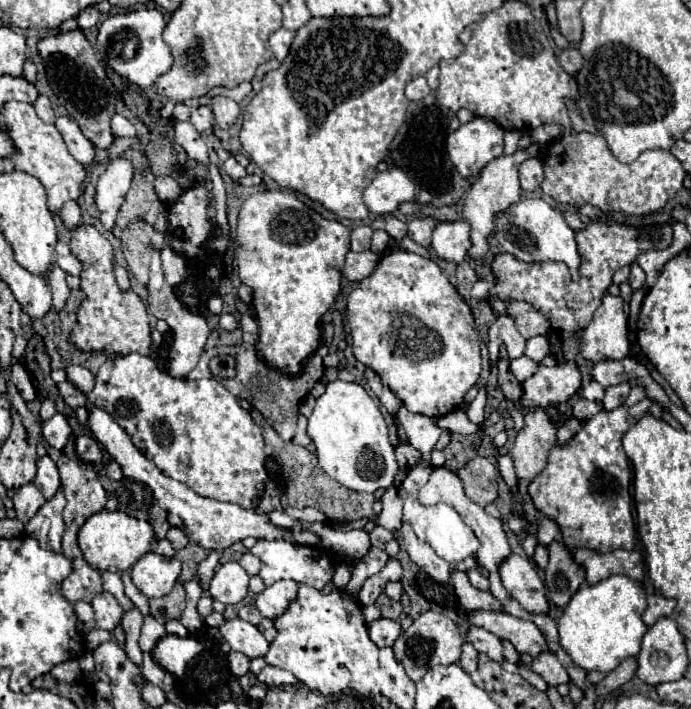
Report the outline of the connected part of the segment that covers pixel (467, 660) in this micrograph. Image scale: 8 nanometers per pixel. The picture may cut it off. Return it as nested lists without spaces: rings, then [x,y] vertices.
[[[465,642],[459,664],[461,664],[461,668],[463,668],[467,674],[473,674],[473,672],[477,670],[477,656],[479,656],[479,652],[477,652],[469,642]]]

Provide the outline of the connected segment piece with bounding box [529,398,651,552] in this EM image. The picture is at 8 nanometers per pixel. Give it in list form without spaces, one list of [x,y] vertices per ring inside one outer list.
[[[645,398],[639,404],[627,408],[619,406],[611,412],[603,410],[595,414],[593,418],[585,420],[585,426],[567,446],[553,446],[547,468],[529,484],[529,494],[537,506],[539,512],[543,512],[547,518],[557,522],[563,542],[569,548],[589,548],[595,552],[611,552],[617,548],[633,550],[637,542],[636,524],[631,516],[631,466],[623,452],[621,438],[623,434],[649,410],[651,400]]]

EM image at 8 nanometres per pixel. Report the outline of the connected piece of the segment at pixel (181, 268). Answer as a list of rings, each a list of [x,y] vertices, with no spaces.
[[[165,248],[165,250],[161,250],[161,260],[163,260],[165,280],[171,286],[177,286],[179,282],[185,280],[185,276],[187,276],[187,264],[185,264],[185,260],[179,254],[175,254],[171,248]]]

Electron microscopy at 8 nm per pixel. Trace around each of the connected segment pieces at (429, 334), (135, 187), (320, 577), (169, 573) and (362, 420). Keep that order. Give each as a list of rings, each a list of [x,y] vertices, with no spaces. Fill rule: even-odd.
[[[393,248],[393,250],[387,250],[387,254],[381,256],[379,260],[379,266],[375,268],[375,272],[361,280],[357,284],[357,290],[353,290],[348,296],[347,302],[347,325],[350,330],[352,339],[353,354],[355,358],[373,368],[385,386],[389,386],[399,398],[401,402],[405,404],[405,408],[409,412],[415,412],[415,414],[423,414],[423,416],[431,416],[431,418],[439,418],[439,416],[445,416],[453,410],[457,410],[461,404],[463,404],[463,398],[465,394],[475,386],[475,382],[479,380],[479,372],[481,372],[481,356],[479,356],[479,332],[477,332],[477,326],[473,322],[473,314],[471,314],[471,308],[469,304],[465,302],[465,298],[461,298],[461,294],[453,288],[453,284],[449,282],[449,278],[441,272],[441,268],[437,266],[435,260],[431,258],[423,258],[419,254],[413,254],[413,252],[407,252],[407,250],[401,250],[401,248]]]
[[[129,148],[127,152],[123,152],[123,158],[127,158],[133,168],[135,168],[135,176],[133,176],[133,184],[131,190],[127,192],[127,198],[119,210],[117,216],[117,226],[119,228],[127,228],[127,224],[135,218],[145,220],[149,224],[155,226],[155,230],[165,232],[169,226],[167,220],[167,210],[163,206],[163,202],[159,200],[159,196],[153,190],[153,172],[149,166],[149,160],[145,154],[141,154],[135,148]]]
[[[259,540],[251,552],[261,560],[261,572],[265,586],[275,584],[277,580],[295,580],[299,584],[307,584],[311,588],[323,590],[325,584],[333,580],[335,568],[339,566],[339,558],[327,554],[321,546],[299,546],[299,544],[287,544],[283,540]]]
[[[155,552],[145,554],[131,568],[131,578],[135,586],[147,596],[167,596],[181,574],[181,562],[177,558],[165,558]]]
[[[335,380],[327,384],[327,390],[317,398],[315,410],[309,418],[307,434],[317,446],[319,466],[341,486],[355,492],[373,494],[377,488],[387,488],[397,476],[395,448],[389,442],[387,422],[379,410],[379,404],[357,382]]]

